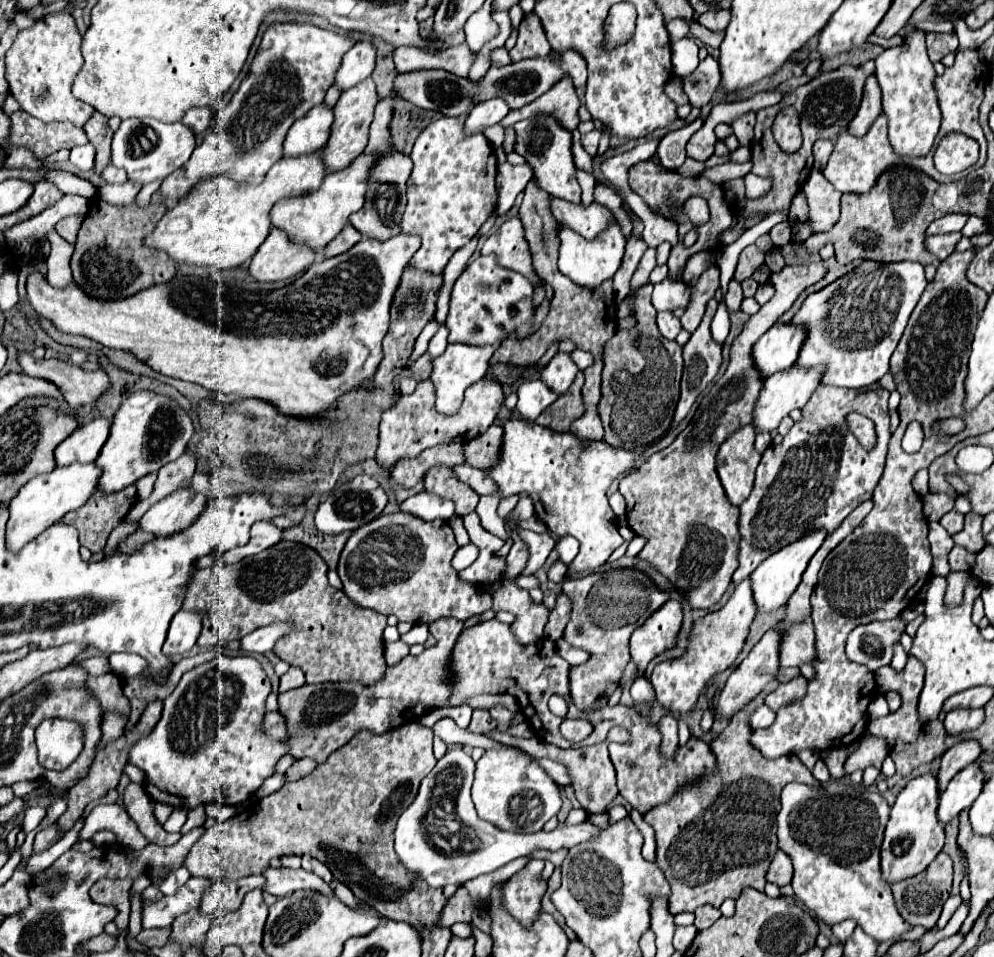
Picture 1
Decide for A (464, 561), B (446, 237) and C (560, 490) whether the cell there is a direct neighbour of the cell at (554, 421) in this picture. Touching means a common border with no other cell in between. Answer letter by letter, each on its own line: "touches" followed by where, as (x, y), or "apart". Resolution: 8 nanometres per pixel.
A: apart
B: apart
C: touches (549, 428)

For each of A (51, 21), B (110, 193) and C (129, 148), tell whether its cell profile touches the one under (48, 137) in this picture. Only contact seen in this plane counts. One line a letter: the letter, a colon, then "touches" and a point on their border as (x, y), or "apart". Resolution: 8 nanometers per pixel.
A: touches (50, 122)
B: apart
C: apart

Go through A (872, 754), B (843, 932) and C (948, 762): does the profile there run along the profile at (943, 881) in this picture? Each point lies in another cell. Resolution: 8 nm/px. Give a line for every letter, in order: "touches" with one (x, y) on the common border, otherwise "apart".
A: apart
B: apart
C: apart

